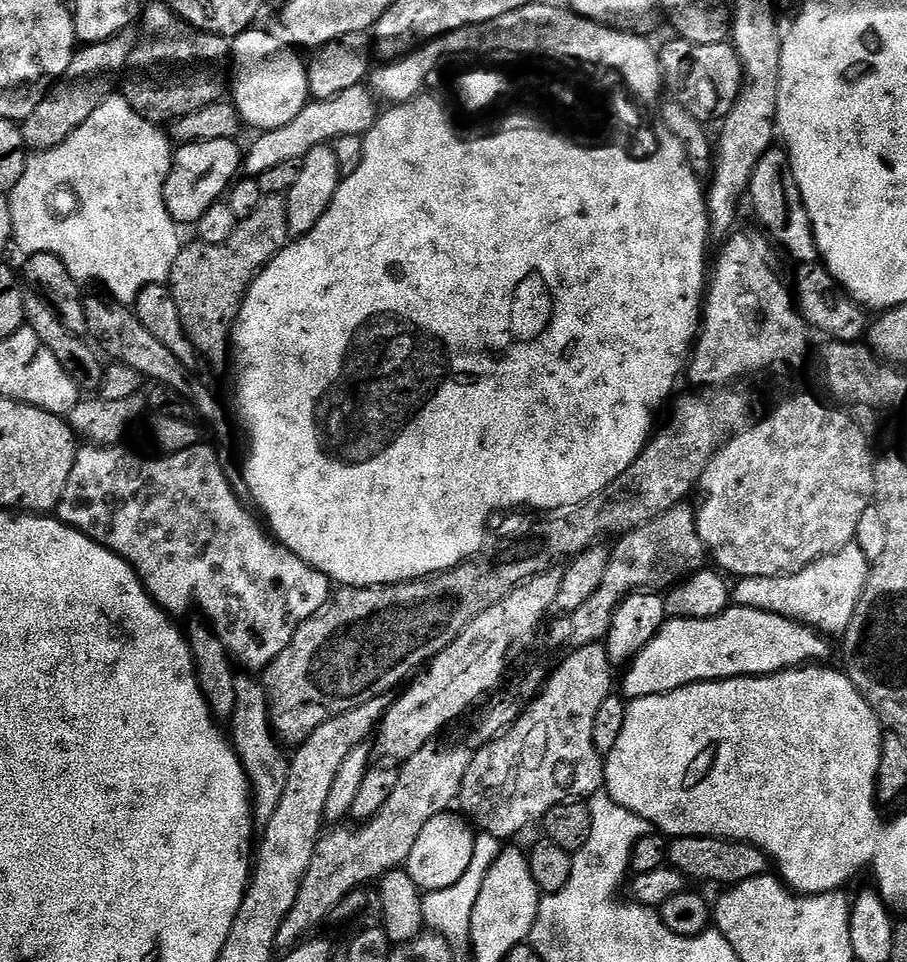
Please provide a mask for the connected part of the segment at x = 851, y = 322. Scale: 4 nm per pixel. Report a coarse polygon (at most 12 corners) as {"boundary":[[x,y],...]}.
{"boundary":[[823,263],[795,269],[794,299],[813,333],[867,337],[863,308]]}

